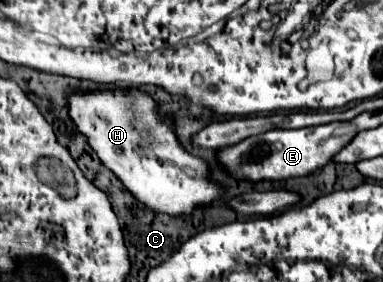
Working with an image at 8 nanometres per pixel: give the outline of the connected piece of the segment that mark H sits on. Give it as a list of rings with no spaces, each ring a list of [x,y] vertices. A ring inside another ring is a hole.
[[[94,91],[94,93],[74,93],[68,97],[70,117],[76,123],[76,129],[88,137],[90,147],[98,153],[104,167],[108,167],[144,205],[154,211],[168,215],[192,213],[196,207],[208,205],[218,199],[224,191],[220,185],[208,181],[208,167],[202,159],[186,153],[174,135],[174,129],[162,123],[156,113],[156,101],[142,91]]]

